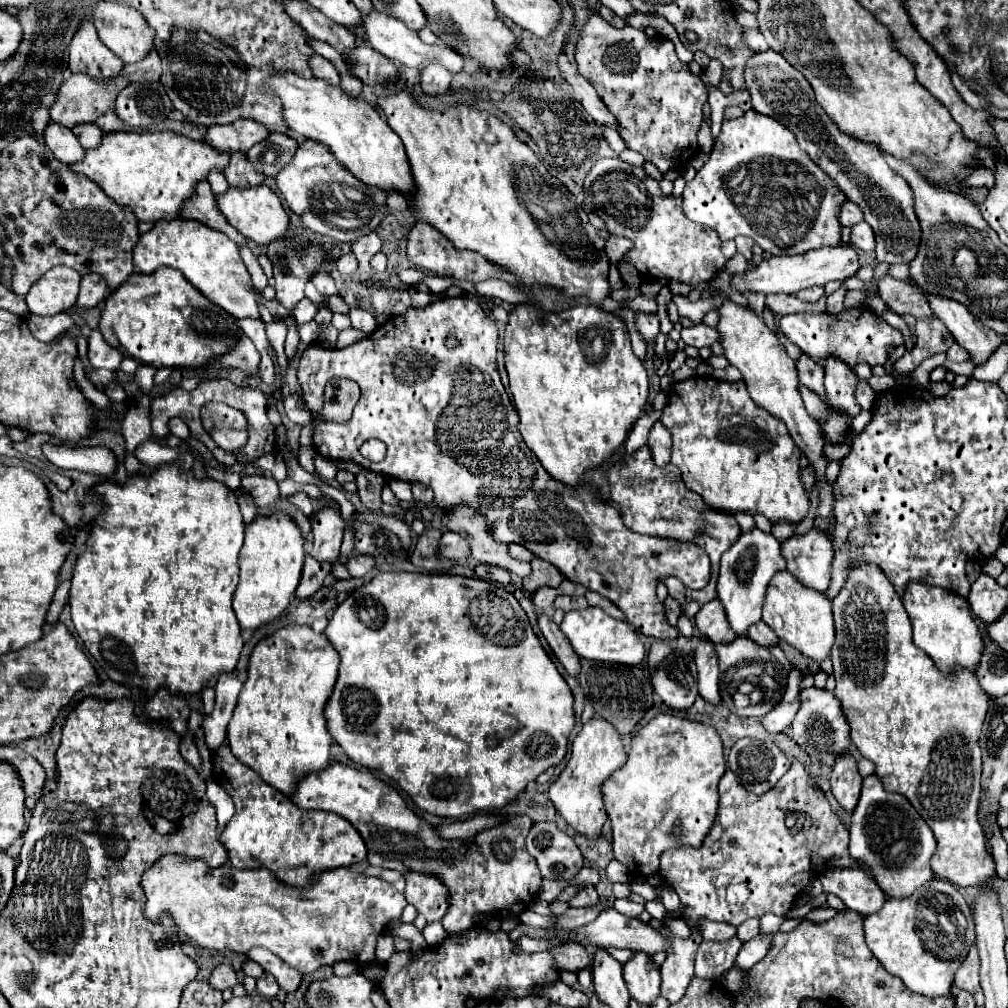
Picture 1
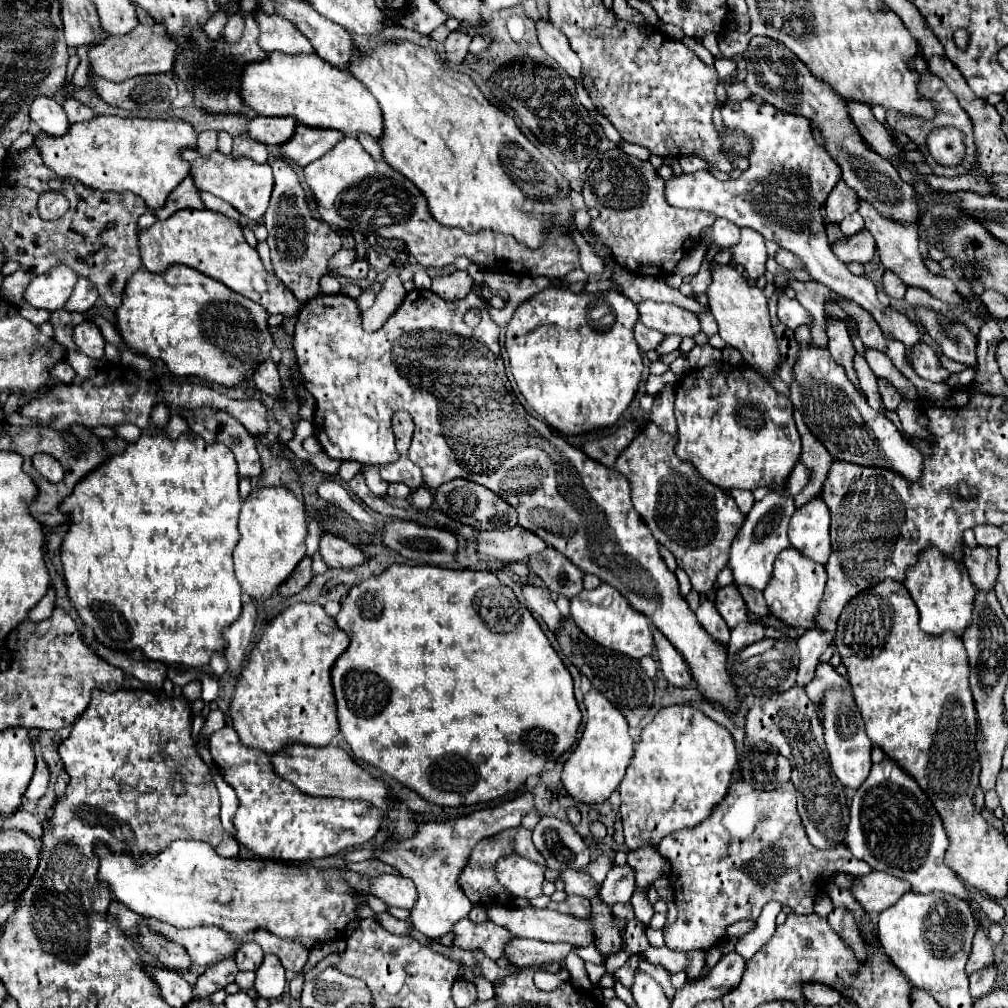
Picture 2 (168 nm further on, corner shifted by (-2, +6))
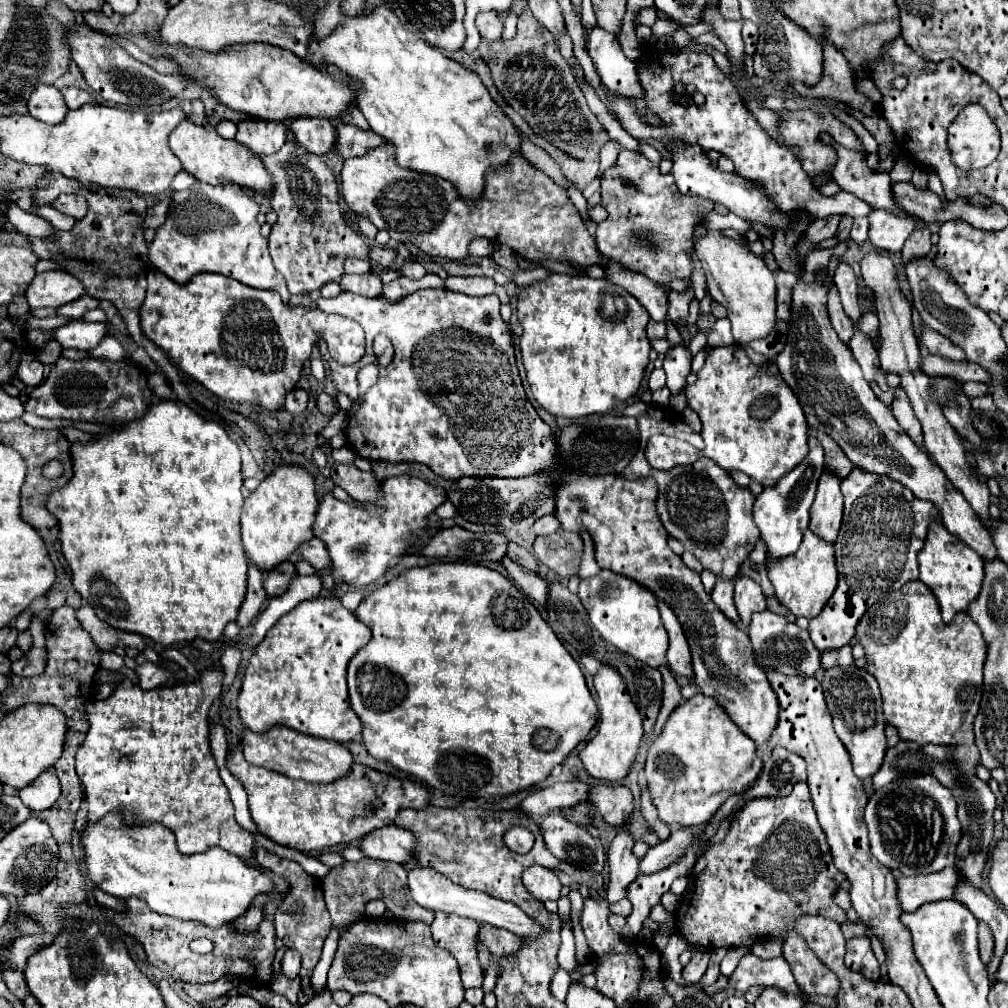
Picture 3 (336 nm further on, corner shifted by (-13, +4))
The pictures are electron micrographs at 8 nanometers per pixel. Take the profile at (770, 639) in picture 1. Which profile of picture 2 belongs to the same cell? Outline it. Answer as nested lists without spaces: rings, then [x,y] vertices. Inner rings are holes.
[[[739,587],[739,591],[741,591],[741,597],[743,597],[743,599],[745,599],[745,603],[747,603],[749,613],[759,615],[759,617],[767,617],[767,615],[769,615],[769,609],[767,609],[765,599],[763,599],[763,595],[761,595],[761,593],[749,591],[747,587]]]

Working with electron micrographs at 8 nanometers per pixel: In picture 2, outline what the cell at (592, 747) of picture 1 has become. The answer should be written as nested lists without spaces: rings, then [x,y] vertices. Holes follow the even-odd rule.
[[[591,689],[585,695],[585,707],[587,707],[587,721],[575,751],[571,753],[571,757],[563,767],[561,783],[575,803],[601,805],[611,797],[611,793],[619,787],[625,775],[629,759],[633,757],[633,739],[627,733],[629,727],[621,711],[615,709],[599,691]]]

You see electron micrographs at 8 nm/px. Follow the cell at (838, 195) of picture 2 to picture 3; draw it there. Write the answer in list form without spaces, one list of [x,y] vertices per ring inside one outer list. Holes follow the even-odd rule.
[[[840,215],[814,219],[808,225],[804,237],[796,243],[802,273],[792,291],[792,317],[788,319],[788,339],[784,349],[776,357],[780,375],[798,397],[812,431],[830,435],[856,467],[892,477],[894,481],[908,487],[918,499],[932,501],[940,511],[942,523],[952,535],[956,535],[960,541],[976,549],[980,557],[994,559],[996,547],[992,545],[992,537],[982,527],[980,519],[976,517],[964,495],[960,495],[952,487],[946,473],[932,459],[928,459],[928,455],[920,451],[920,447],[900,429],[890,407],[884,405],[866,383],[862,369],[856,363],[850,347],[844,345],[844,341],[840,341],[840,337],[834,333],[826,309],[832,271],[828,271],[826,277],[814,273],[814,283],[806,283],[802,279],[806,255],[814,251],[814,247],[820,241],[834,237],[838,223]]]

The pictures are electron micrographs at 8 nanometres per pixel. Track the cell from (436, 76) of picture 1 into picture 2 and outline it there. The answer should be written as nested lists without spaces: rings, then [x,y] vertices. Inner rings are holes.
[[[453,31],[445,39],[445,57],[447,59],[465,59],[467,57],[467,47],[471,43],[471,35],[463,31]]]

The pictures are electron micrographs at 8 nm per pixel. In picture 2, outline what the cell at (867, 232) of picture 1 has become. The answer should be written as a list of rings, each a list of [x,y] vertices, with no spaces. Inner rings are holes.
[[[853,213],[853,215],[847,215],[841,223],[839,223],[841,231],[851,237],[851,235],[857,235],[857,231],[863,231],[865,229],[865,221],[861,219],[859,213]]]

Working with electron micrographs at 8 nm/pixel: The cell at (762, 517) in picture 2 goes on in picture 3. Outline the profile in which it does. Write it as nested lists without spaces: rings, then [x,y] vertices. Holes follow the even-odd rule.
[[[810,435],[808,445],[810,445],[810,451],[804,457],[804,461],[796,465],[780,481],[776,481],[776,485],[764,487],[764,491],[756,497],[756,503],[754,503],[754,521],[762,533],[762,539],[766,541],[768,553],[774,557],[792,555],[800,547],[802,529],[806,529],[810,521],[810,505],[816,495],[818,479],[824,471],[824,449],[814,435]]]

